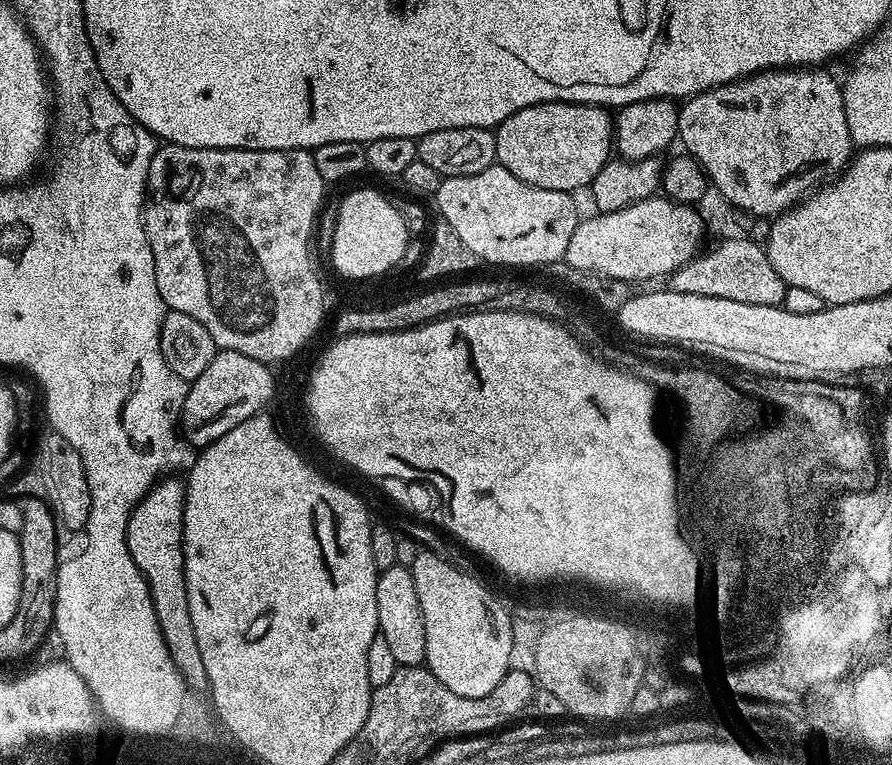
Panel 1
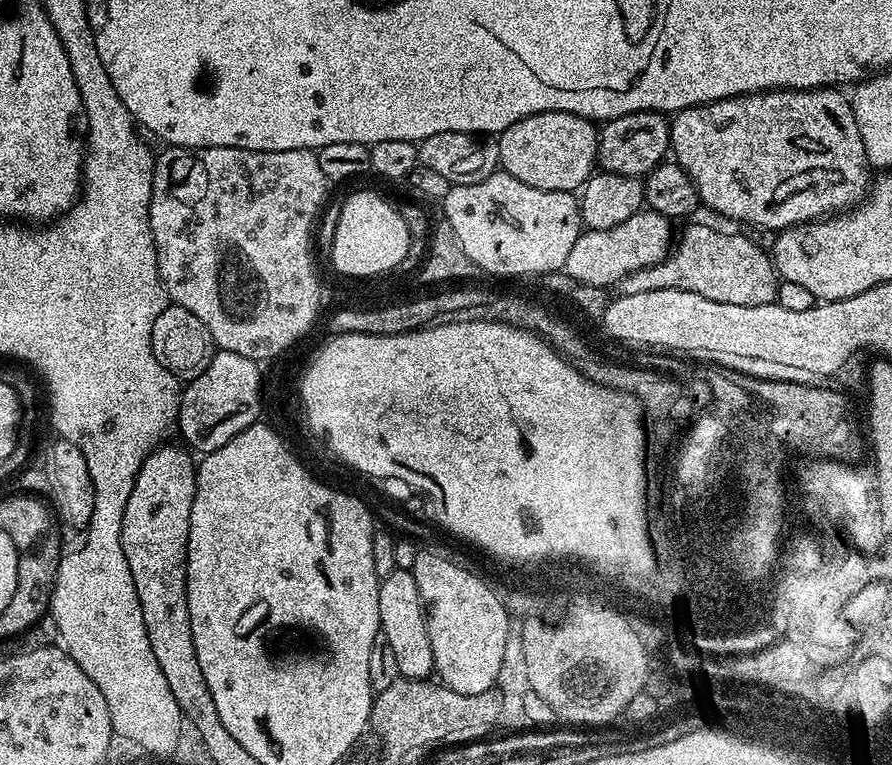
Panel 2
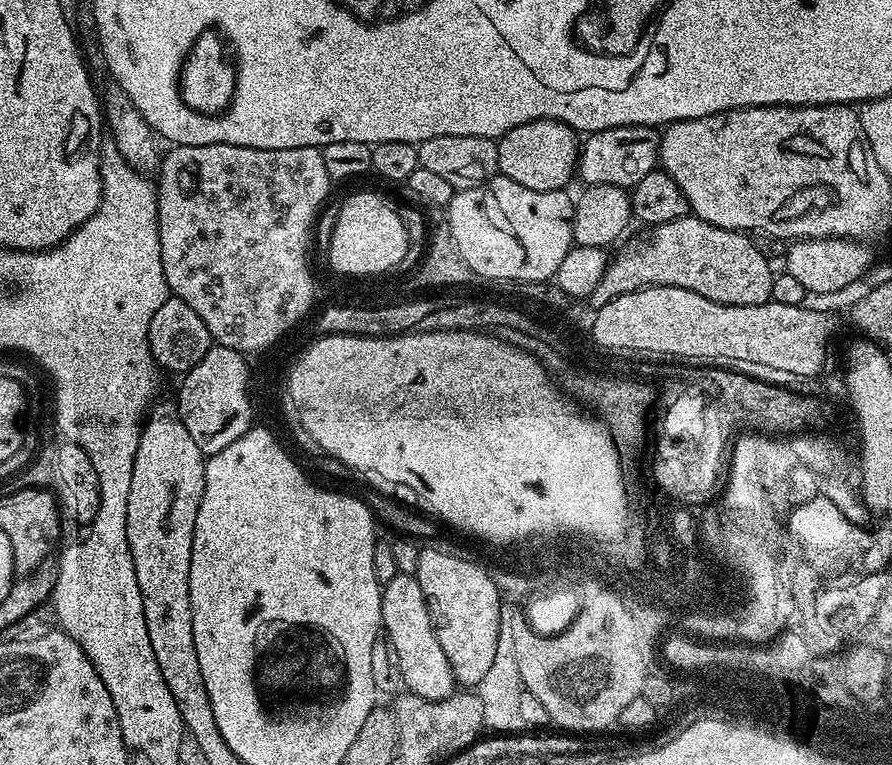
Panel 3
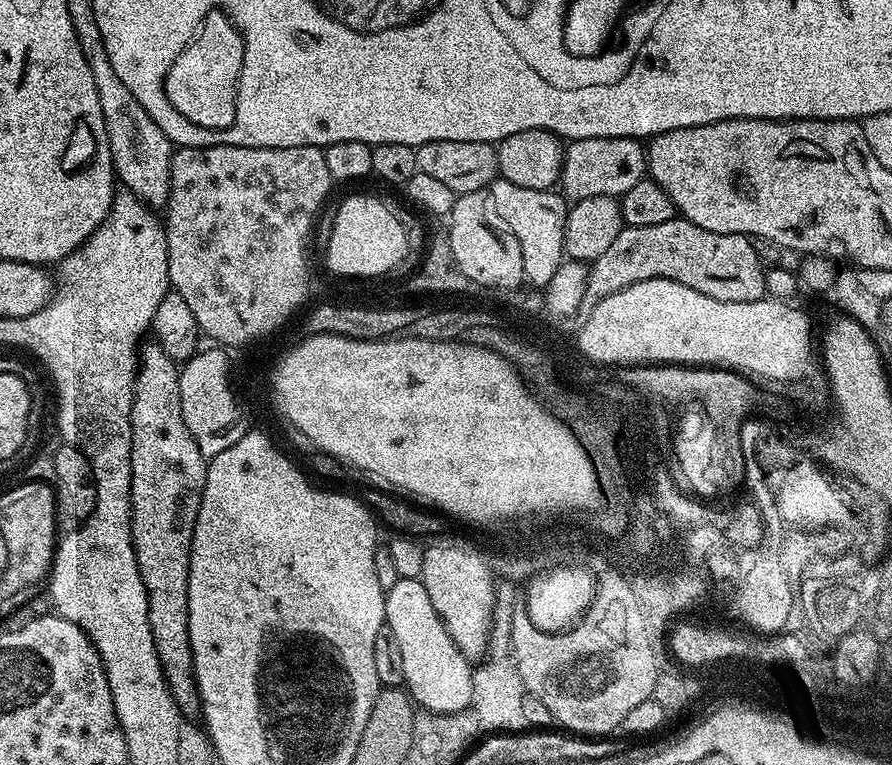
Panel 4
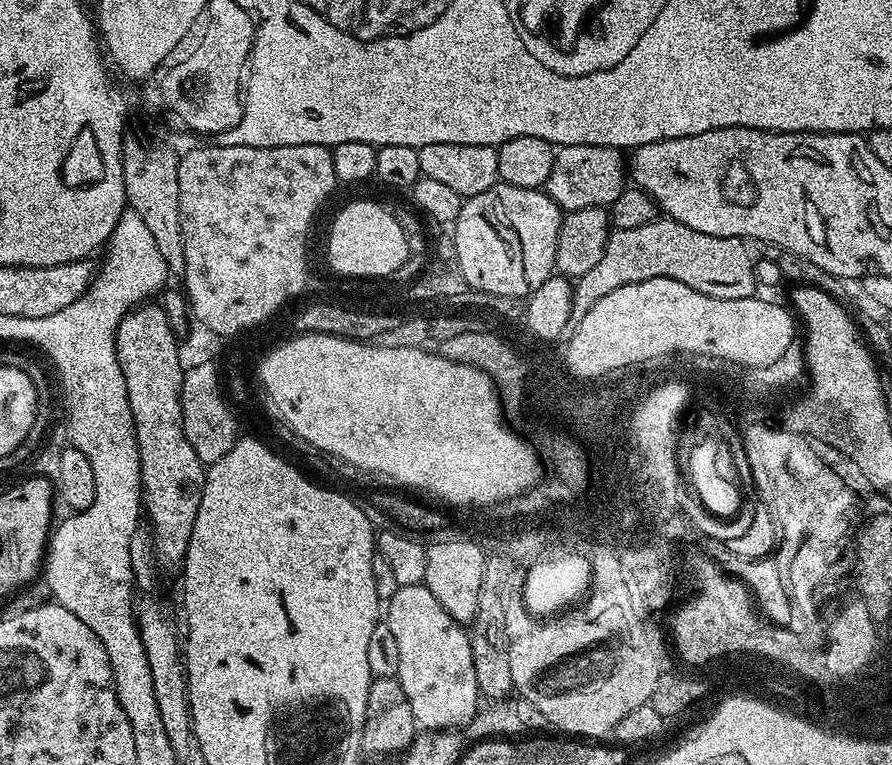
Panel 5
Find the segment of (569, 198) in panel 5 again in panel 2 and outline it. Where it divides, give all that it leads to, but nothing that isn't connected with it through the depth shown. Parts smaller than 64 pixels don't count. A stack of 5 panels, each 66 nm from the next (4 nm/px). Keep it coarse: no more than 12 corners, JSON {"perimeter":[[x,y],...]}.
{"perimeter":[[635,112],[599,129],[603,171],[643,178],[669,155],[665,113]]}

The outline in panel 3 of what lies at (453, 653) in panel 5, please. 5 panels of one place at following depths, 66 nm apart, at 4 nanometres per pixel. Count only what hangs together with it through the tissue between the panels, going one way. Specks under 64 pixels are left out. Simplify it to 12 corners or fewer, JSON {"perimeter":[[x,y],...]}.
{"perimeter":[[415,576],[382,585],[380,623],[403,687],[425,700],[457,687]]}

